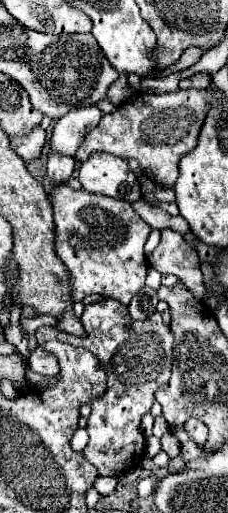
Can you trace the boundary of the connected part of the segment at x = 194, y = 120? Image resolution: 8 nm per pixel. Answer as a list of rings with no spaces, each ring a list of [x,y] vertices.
[[[175,90],[175,92],[167,92],[167,94],[137,92],[135,96],[127,98],[123,104],[119,104],[115,108],[115,112],[103,114],[99,126],[95,130],[91,130],[85,136],[85,140],[81,142],[79,150],[75,152],[75,158],[85,162],[93,152],[109,152],[109,154],[115,154],[125,160],[135,158],[149,180],[153,180],[155,184],[173,188],[173,184],[179,176],[179,168],[177,168],[179,160],[195,148],[205,114],[207,114],[207,92],[205,90]]]

